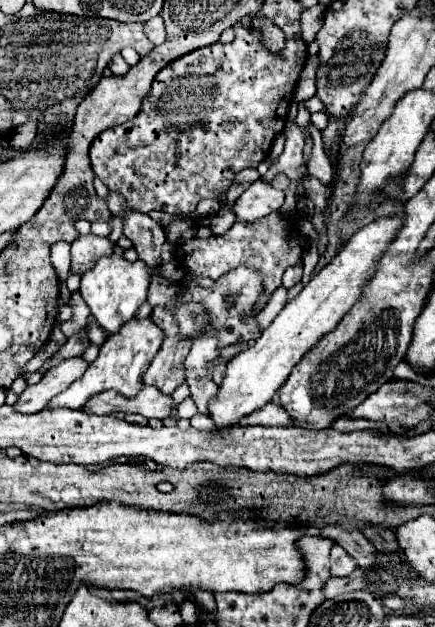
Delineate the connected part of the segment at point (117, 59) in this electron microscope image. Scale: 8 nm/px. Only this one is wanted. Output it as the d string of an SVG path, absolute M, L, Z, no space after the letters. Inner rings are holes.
M118 52L118 54L114 54L112 56L112 60L108 62L108 68L114 72L114 74L124 74L124 72L128 72L128 64L126 64L126 60L122 58L122 54Z

